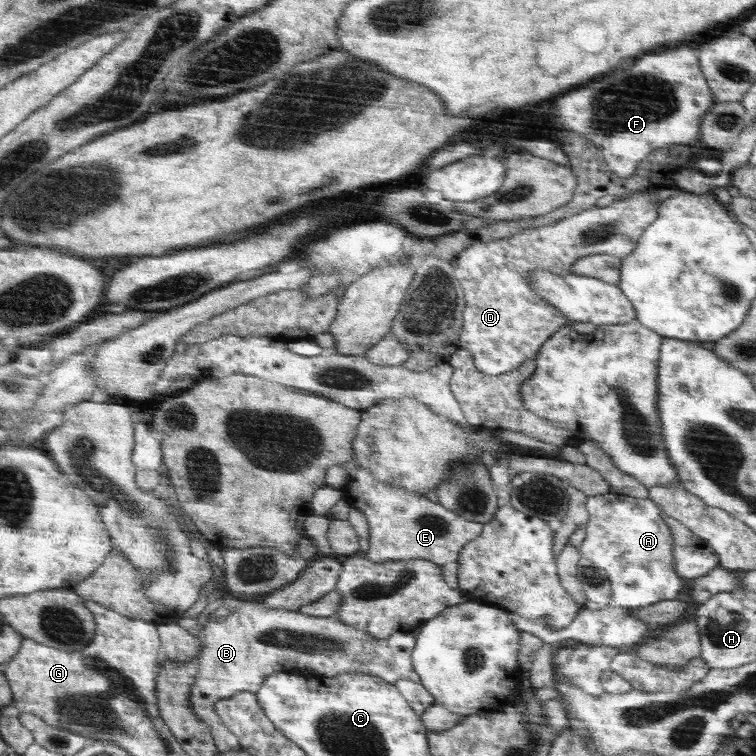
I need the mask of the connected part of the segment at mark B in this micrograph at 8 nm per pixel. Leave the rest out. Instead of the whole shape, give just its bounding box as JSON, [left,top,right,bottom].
[190,594,422,752]

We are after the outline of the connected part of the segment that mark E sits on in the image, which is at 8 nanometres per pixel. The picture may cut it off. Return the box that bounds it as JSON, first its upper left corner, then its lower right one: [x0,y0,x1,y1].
[344,468,484,566]

